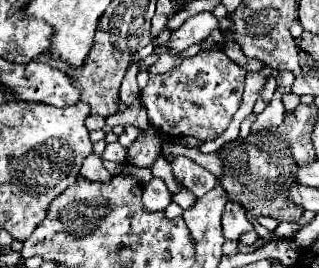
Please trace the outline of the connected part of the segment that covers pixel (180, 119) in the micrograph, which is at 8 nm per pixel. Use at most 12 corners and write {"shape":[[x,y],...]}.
{"shape":[[222,49],[150,77],[140,93],[164,135],[218,139],[246,71]]}

